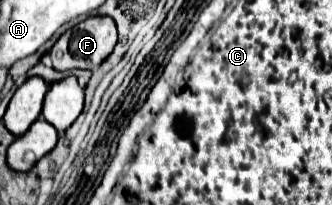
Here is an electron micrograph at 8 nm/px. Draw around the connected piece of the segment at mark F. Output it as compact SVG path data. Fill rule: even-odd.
M108 16L86 18L84 22L76 24L72 30L64 32L58 38L58 42L52 46L50 56L52 56L54 68L56 70L72 70L72 68L94 70L110 56L110 52L116 46L116 40L118 40L118 34L116 34L116 24L112 18L108 18Z

